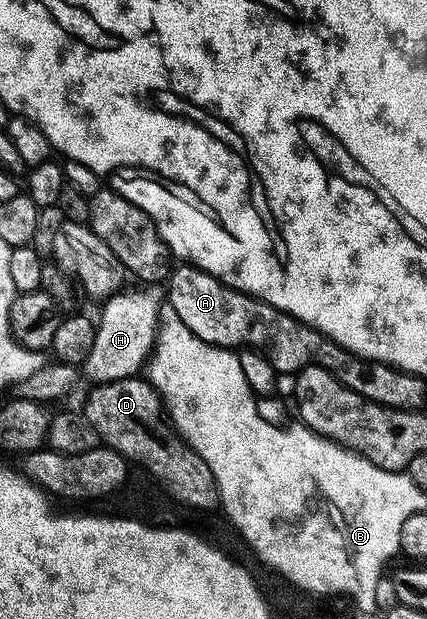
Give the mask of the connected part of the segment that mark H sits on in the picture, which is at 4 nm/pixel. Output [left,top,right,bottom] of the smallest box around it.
[80,287,162,384]

